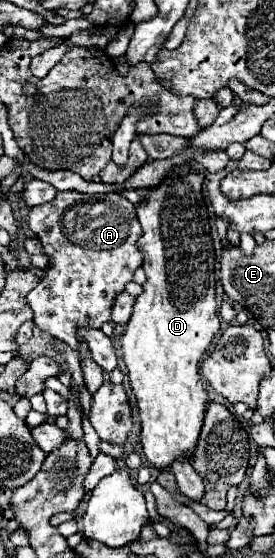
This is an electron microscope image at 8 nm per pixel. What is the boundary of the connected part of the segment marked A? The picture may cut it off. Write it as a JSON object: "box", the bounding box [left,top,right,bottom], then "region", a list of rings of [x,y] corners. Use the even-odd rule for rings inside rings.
{"box":[26,192,142,360],"region":[[[56,192],[54,202],[34,206],[26,220],[30,230],[42,242],[44,256],[48,258],[48,268],[44,270],[40,284],[28,294],[28,304],[34,310],[36,326],[54,338],[64,340],[81,360],[76,330],[80,326],[100,328],[104,322],[108,322],[116,296],[124,292],[126,284],[134,280],[134,272],[142,266],[142,254],[136,248],[142,228],[138,226],[134,204],[128,202],[122,194]]]}

